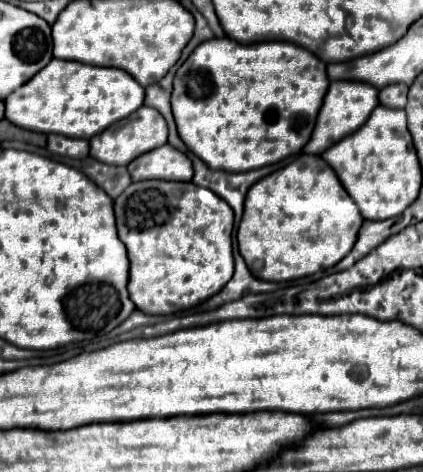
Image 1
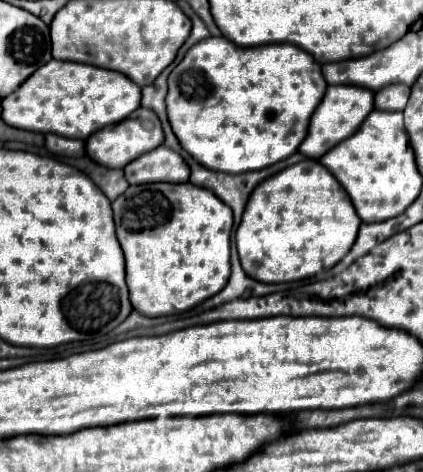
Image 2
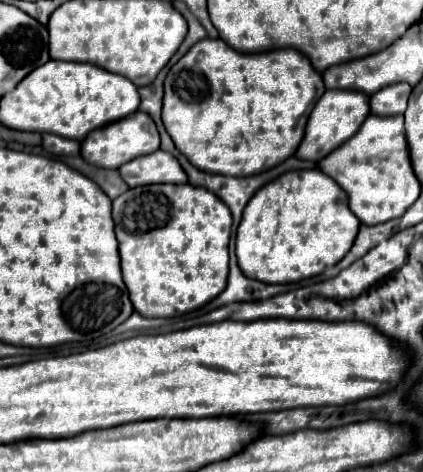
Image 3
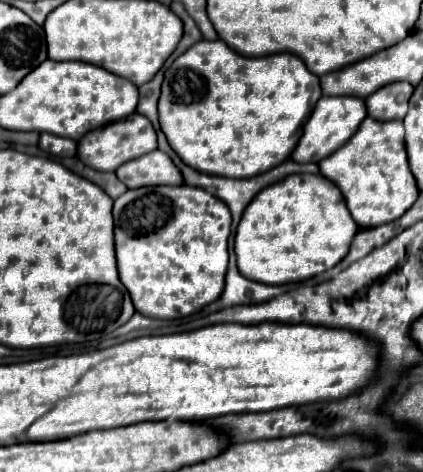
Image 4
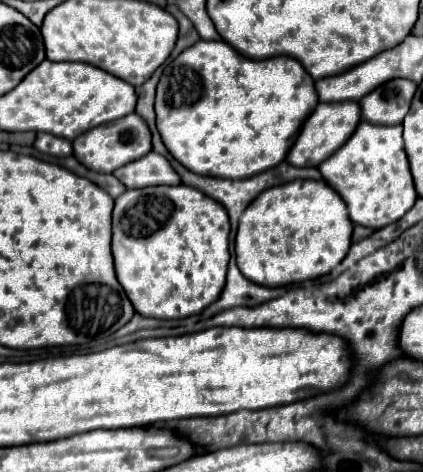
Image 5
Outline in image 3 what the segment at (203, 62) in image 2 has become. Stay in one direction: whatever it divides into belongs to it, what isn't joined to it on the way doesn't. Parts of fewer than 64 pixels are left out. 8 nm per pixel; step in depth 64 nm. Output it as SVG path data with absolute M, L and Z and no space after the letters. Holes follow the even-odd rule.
M204 38L200 40L200 44L194 44L166 74L164 80L164 100L162 100L162 122L166 132L170 134L170 138L174 140L176 148L190 160L190 164L196 164L198 170L204 172L224 172L224 176L252 176L256 172L264 172L274 168L276 164L284 162L288 156L292 156L304 136L304 128L308 122L308 116L312 112L312 108L316 106L316 102L320 100L320 96L326 92L322 76L318 70L312 68L310 60L306 56L302 56L300 52L292 50L292 48L284 48L284 50L268 50L268 52L254 52L254 66L252 66L252 54L248 52L236 52L234 48L230 48L224 40L216 38Z

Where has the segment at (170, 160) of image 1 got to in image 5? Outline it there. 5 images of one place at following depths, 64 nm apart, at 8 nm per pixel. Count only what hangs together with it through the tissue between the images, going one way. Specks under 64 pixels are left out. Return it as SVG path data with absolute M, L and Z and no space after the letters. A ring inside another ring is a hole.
M150 152L144 158L134 160L124 168L118 168L114 176L122 184L126 184L126 188L144 188L152 184L180 184L180 178L172 170L170 162L156 152Z

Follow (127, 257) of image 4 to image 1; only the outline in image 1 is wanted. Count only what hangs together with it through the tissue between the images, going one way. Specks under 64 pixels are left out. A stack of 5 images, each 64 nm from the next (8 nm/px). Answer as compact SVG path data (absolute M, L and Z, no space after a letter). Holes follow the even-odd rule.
M164 180L134 182L114 200L114 212L116 212L118 238L124 242L126 252L128 252L128 260L130 260L130 272L128 272L130 274L128 276L130 300L136 304L136 308L140 308L140 312L148 312L148 314L176 314L176 312L190 310L190 308L202 304L204 300L208 300L210 296L214 296L216 292L220 292L220 288L224 288L224 284L232 278L232 272L234 272L234 258L232 258L232 224L234 224L234 214L232 214L232 208L228 208L228 204L224 204L224 200L220 200L208 188L196 188L196 184L192 184L192 182L164 182Z

